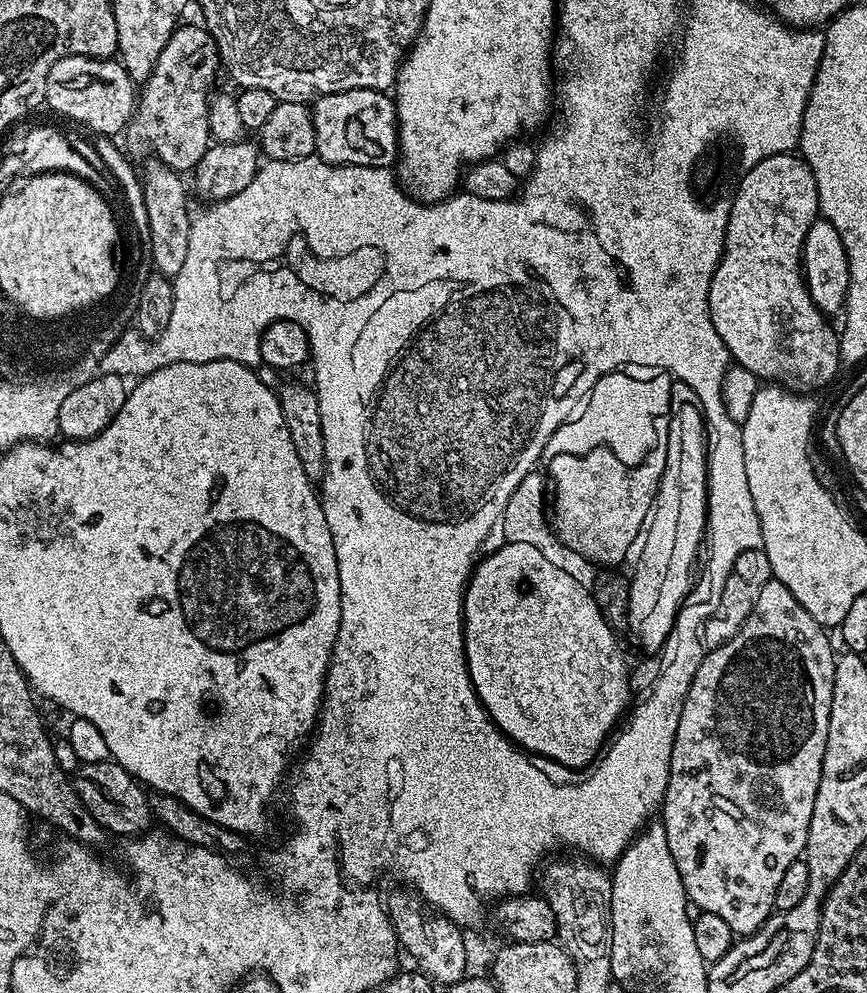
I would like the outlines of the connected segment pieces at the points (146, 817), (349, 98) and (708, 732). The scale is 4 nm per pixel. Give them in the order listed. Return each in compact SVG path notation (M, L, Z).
M115 762L80 764L74 773L74 783L82 806L104 827L105 833L123 838L136 838L147 833L154 824L150 796L124 767Z
M351 88L345 92L326 94L311 105L311 110L315 155L327 164L390 168L397 163L400 130L396 122L396 105L387 91Z
M775 578L769 580L759 591L753 612L746 618L741 629L724 645L711 649L705 655L702 666L698 666L698 674L694 674L694 682L690 682L690 690L682 706L682 718L678 718L678 734L674 738L674 750L670 754L670 778L662 805L666 842L670 842L670 854L674 854L674 866L678 866L678 874L682 878L684 893L689 901L696 903L701 912L718 914L718 918L723 918L726 926L730 926L732 933L740 938L751 936L768 921L776 906L775 894L781 885L783 874L791 863L801 859L808 846L810 818L814 810L814 798L818 794L822 758L826 750L836 665L832 644L824 632L827 632L825 625L818 623L804 609L802 602L798 602L798 598L794 598L794 594L790 594L790 590L782 586L782 582Z

